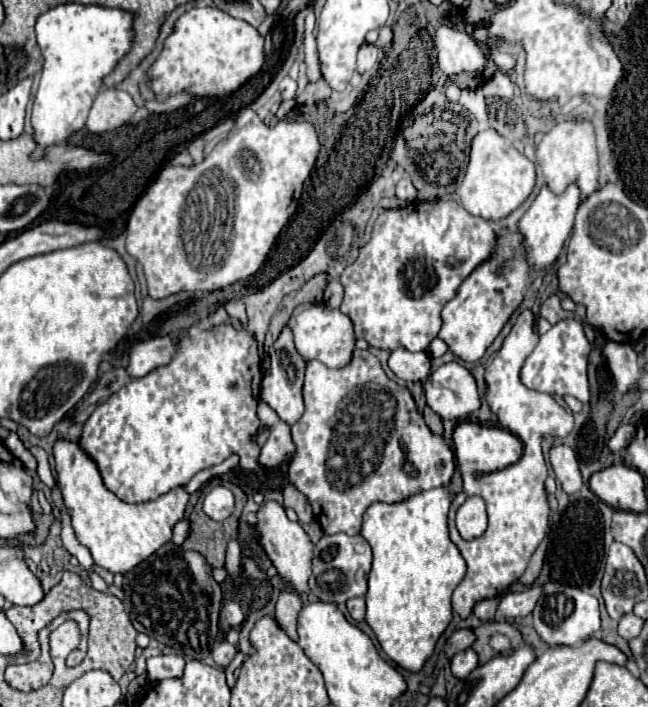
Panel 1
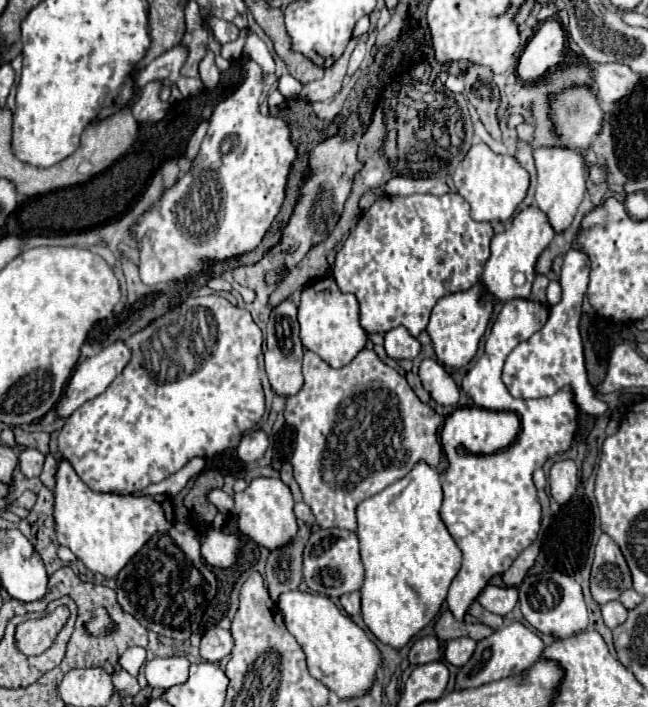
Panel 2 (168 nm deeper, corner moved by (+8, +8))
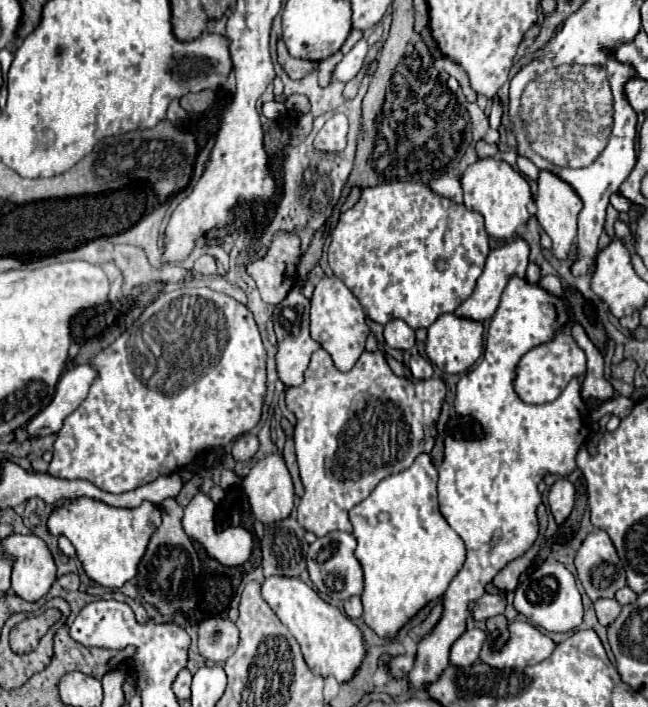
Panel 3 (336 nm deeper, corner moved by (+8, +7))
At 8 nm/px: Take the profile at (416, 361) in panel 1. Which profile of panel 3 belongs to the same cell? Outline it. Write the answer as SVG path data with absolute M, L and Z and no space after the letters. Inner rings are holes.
M392 319L384 325L384 339L394 349L410 349L414 345L414 329L402 319Z

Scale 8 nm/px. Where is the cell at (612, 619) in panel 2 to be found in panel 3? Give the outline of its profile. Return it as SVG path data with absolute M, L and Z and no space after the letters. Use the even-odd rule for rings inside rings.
M598 599L594 601L594 609L598 615L598 621L608 627L618 615L620 615L620 603L616 603L616 599Z

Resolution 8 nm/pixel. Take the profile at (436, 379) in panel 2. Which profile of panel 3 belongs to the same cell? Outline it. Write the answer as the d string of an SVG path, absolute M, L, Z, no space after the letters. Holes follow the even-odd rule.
M412 355L408 367L410 367L414 379L420 379L422 381L422 379L430 379L432 377L432 365L422 355Z

